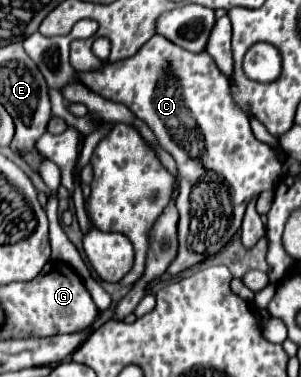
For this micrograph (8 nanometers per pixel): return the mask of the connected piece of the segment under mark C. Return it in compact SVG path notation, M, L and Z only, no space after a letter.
M155 35L133 57L121 61L108 61L110 43L105 37L95 39L92 51L102 60L103 65L95 71L81 71L81 83L105 99L125 103L139 119L143 119L153 129L161 147L169 151L177 161L181 181L181 193L177 197L179 255L167 269L169 275L177 275L205 261L209 255L219 253L231 241L231 237L241 229L243 213L249 199L261 191L275 187L281 177L283 163L269 145L259 143L255 139L249 125L249 117L245 115L245 111L241 111L241 107L237 107L237 103L233 103L233 97L229 95L227 77L219 71L219 67L205 51L185 51L183 47L177 47L161 35Z

